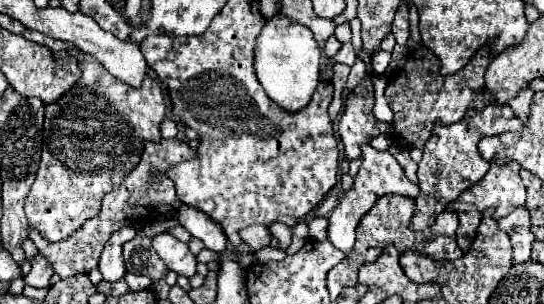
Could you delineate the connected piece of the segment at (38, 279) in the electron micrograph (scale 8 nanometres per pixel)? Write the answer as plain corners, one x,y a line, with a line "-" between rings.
36,256
30,264
32,264
32,270
24,276
24,282
28,286
34,286
34,288
48,288
50,286
50,278
54,274
50,264
42,256

